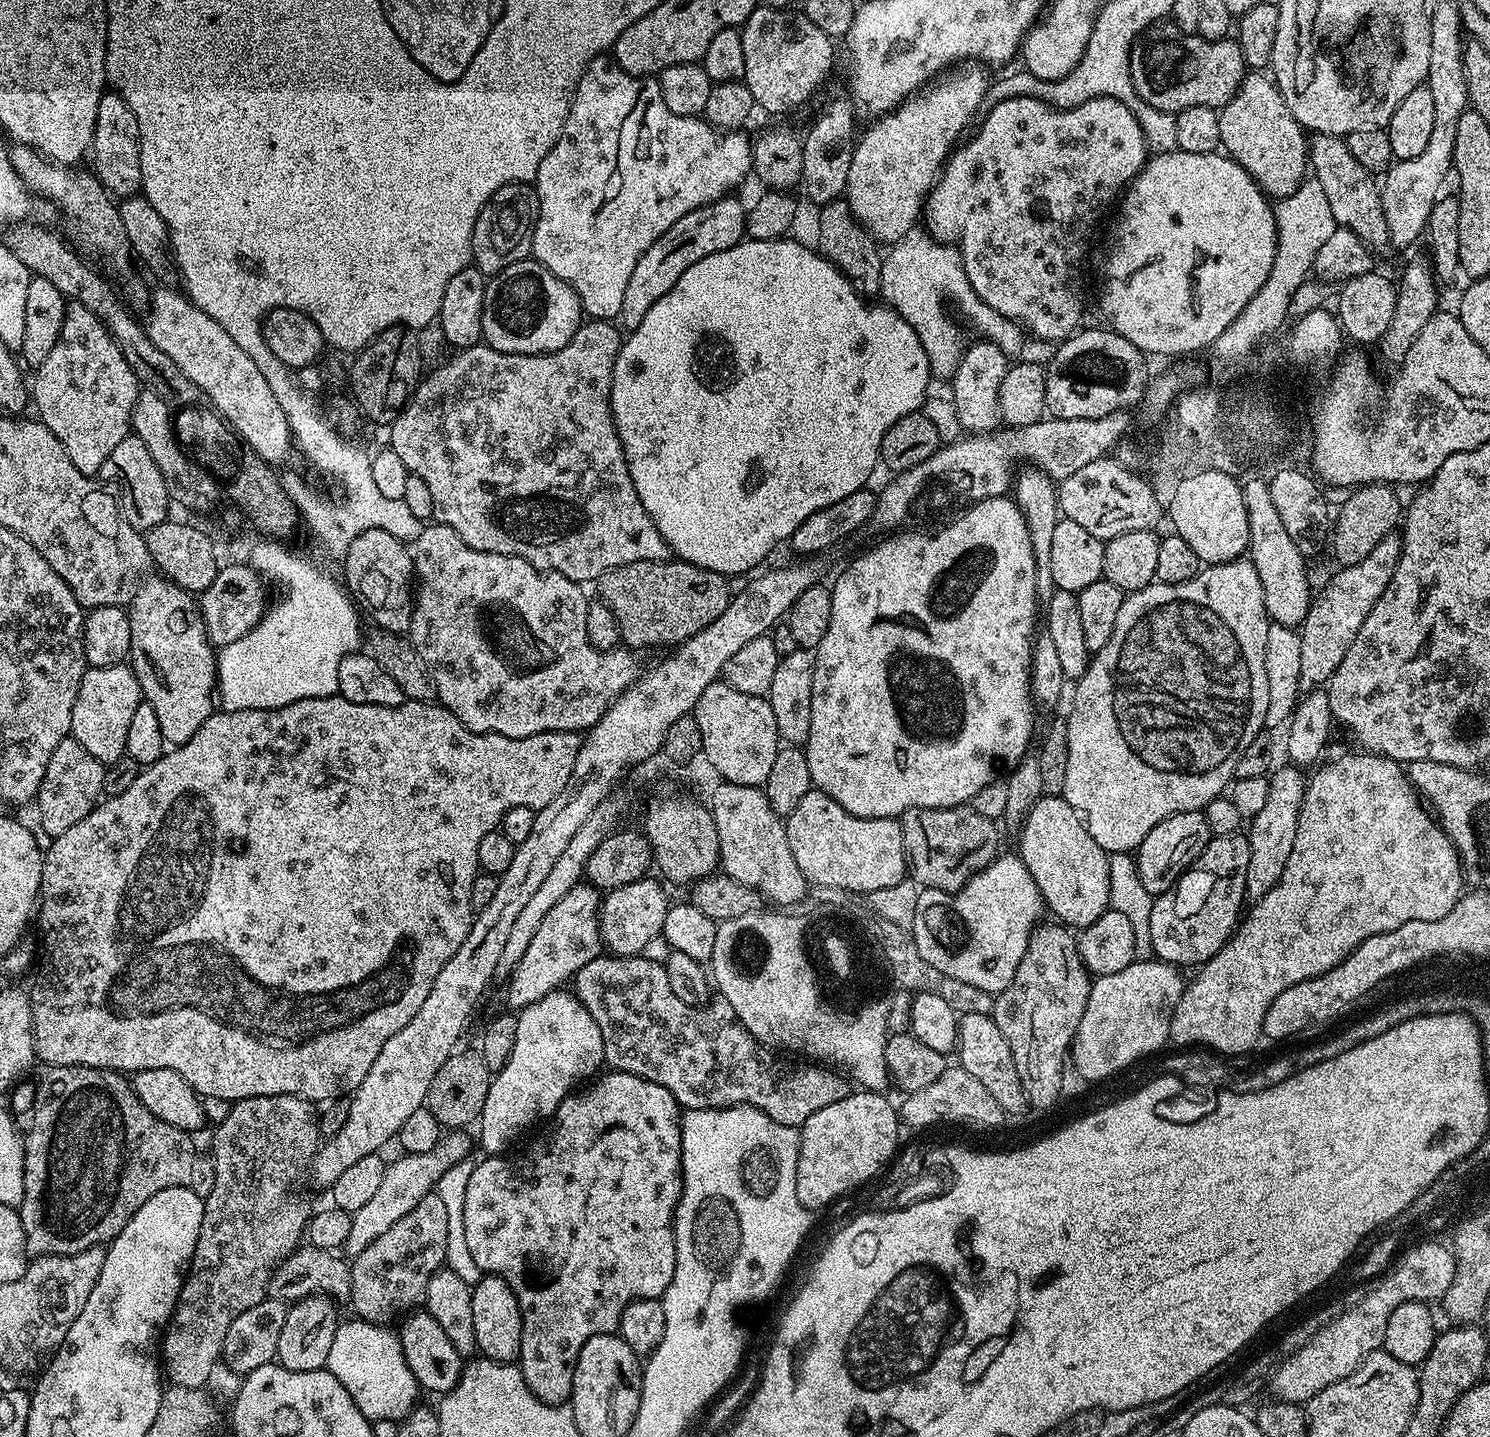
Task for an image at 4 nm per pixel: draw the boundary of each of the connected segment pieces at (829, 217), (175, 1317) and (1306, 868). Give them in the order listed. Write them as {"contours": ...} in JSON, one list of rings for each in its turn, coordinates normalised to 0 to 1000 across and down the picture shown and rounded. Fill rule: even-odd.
{"contours":[[[[566,138],[557,140],[556,142],[552,143],[550,148],[550,151],[548,153],[548,168],[547,169],[549,170],[550,177],[555,180],[558,184],[560,184],[566,190],[566,193],[573,198],[575,203],[583,207],[587,207],[590,204],[592,193],[591,170],[577,157]]],[[[184,761],[183,763],[174,763],[173,764],[165,764],[159,765],[156,769],[154,775],[148,781],[144,783],[142,791],[142,827],[137,832],[137,844],[136,845],[136,853],[133,856],[133,864],[130,867],[129,878],[123,889],[123,894],[121,896],[121,902],[118,904],[118,911],[115,912],[115,918],[109,928],[109,952],[116,964],[119,966],[137,966],[141,959],[141,953],[144,949],[149,946],[150,935],[152,934],[152,926],[154,926],[154,920],[162,914],[162,912],[168,912],[168,909],[173,909],[181,901],[180,893],[193,874],[202,868],[205,860],[207,850],[211,843],[200,830],[196,830],[199,820],[207,815],[209,807],[212,804],[212,800],[216,795],[215,783],[213,781],[213,774],[210,766],[204,765],[201,763],[195,761]]],[[[910,522],[908,526],[899,526],[892,532],[888,532],[883,535],[884,537],[877,543],[874,564],[871,566],[871,580],[868,580],[868,592],[866,592],[866,597],[863,599],[863,605],[860,605],[860,611],[858,611],[852,622],[850,622],[840,631],[840,633],[839,632],[837,634],[827,652],[820,658],[820,661],[817,661],[817,664],[815,664],[815,667],[812,667],[809,671],[805,672],[802,677],[803,679],[797,683],[793,695],[788,700],[784,717],[787,727],[807,728],[814,733],[822,732],[824,735],[832,735],[834,732],[839,731],[847,724],[850,703],[852,703],[852,697],[855,697],[855,695],[858,695],[860,689],[866,689],[866,686],[871,683],[885,681],[890,678],[890,675],[895,675],[895,672],[900,671],[909,660],[914,658],[917,653],[938,647],[938,644],[944,644],[944,642],[962,642],[965,639],[970,639],[970,636],[976,633],[983,620],[984,610],[981,606],[981,596],[975,589],[974,583],[966,576],[963,567],[957,562],[953,552],[948,548],[944,537],[940,530],[931,529],[929,526],[921,526],[920,523]]]]}

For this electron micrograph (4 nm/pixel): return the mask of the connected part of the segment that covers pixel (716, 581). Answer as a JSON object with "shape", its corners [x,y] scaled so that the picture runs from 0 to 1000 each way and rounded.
{"shape":[[[449,388],[446,390],[434,390],[423,391],[423,394],[415,394],[404,399],[401,404],[401,415],[407,422],[409,422],[412,430],[415,430],[417,446],[425,452],[430,452],[430,451],[432,450],[442,451],[444,448],[458,448],[466,441],[468,441],[468,438],[474,438],[474,436],[477,436],[477,433],[481,431],[485,424],[487,424],[490,417],[489,406],[489,404],[479,397],[460,392],[456,388]]]}

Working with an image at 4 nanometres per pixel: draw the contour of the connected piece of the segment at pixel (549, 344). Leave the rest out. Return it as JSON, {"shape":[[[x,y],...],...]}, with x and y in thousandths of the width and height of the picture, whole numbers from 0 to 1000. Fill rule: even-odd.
{"shape":[[[358,180],[345,182],[328,195],[323,216],[323,237],[328,242],[356,248],[377,244],[390,225],[388,205]]]}

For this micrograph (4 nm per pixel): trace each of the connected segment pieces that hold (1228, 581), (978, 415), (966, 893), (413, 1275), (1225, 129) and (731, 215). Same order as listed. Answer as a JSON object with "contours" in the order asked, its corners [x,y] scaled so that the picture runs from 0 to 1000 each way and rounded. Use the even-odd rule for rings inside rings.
{"contours":[[[[838,388],[806,395],[805,399],[795,406],[774,405],[755,414],[753,424],[750,424],[750,433],[748,433],[748,441],[745,441],[745,447],[742,447],[742,450],[740,450],[740,452],[731,459],[729,469],[726,473],[721,474],[722,485],[719,487],[719,496],[715,498],[717,524],[713,555],[726,569],[729,578],[732,578],[732,583],[734,583],[734,586],[737,586],[741,593],[759,594],[764,590],[766,583],[769,583],[769,580],[772,580],[777,572],[791,565],[807,564],[815,555],[819,553],[827,546],[834,522],[836,522],[836,519],[839,519],[846,507],[849,506],[848,500],[852,486],[850,470],[850,441],[852,434],[847,404],[844,402],[844,397]]],[[[660,235],[656,237],[656,239],[650,239],[648,241],[647,246],[644,248],[644,254],[638,265],[638,278],[642,284],[646,300],[650,302],[666,301],[672,297],[670,271],[678,255],[677,248],[674,248],[669,239]]],[[[671,594],[658,607],[652,610],[651,614],[648,614],[648,617],[646,617],[643,621],[620,618],[616,625],[611,648],[615,656],[616,663],[628,674],[649,685],[656,686],[658,689],[668,692],[675,689],[675,686],[681,683],[681,675],[683,675],[683,669],[686,669],[686,664],[689,664],[693,649],[697,645],[697,637],[701,637],[701,635],[699,622],[694,611],[691,611],[691,605],[689,605],[687,598],[682,594]]],[[[292,829],[287,830],[272,848],[267,848],[256,862],[236,878],[236,904],[235,910],[242,919],[260,922],[272,912],[285,907],[286,895],[292,885],[299,882],[300,863],[299,840]]],[[[846,49],[836,52],[828,68],[818,76],[817,90],[821,105],[832,113],[852,137],[858,138],[868,135],[877,125],[879,98],[876,90],[866,79],[858,61],[848,52]]],[[[489,135],[483,139],[477,141],[468,146],[463,146],[436,174],[428,180],[428,185],[426,185],[426,189],[423,190],[423,197],[420,199],[420,205],[417,207],[417,216],[415,221],[415,225],[419,229],[423,230],[434,221],[436,213],[444,207],[466,185],[466,182],[471,182],[471,180],[477,180],[477,177],[482,177],[482,174],[490,174],[490,171],[497,169],[500,166],[499,152],[501,150],[501,142],[497,139],[493,139],[493,136]]]]}

